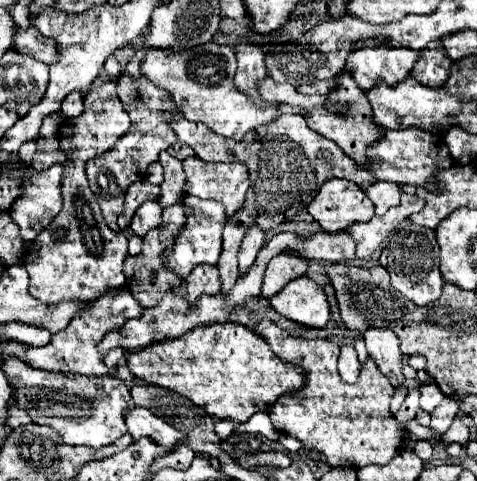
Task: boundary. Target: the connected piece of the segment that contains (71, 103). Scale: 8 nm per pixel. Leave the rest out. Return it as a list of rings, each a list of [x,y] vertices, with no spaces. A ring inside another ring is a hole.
[[[71,92],[67,98],[65,98],[65,102],[63,102],[63,106],[61,106],[61,112],[67,116],[67,118],[75,118],[75,116],[79,116],[81,112],[83,112],[83,94],[81,92]]]

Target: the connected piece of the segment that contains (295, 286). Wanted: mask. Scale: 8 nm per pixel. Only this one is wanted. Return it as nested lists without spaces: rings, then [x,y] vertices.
[[[301,276],[291,280],[271,300],[275,312],[307,328],[325,328],[329,322],[329,304],[321,286]]]

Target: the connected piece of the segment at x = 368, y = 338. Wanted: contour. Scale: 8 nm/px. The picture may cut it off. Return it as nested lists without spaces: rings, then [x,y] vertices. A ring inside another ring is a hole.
[[[369,328],[363,332],[363,340],[367,344],[369,356],[375,360],[377,368],[389,378],[389,382],[399,388],[405,384],[405,376],[401,372],[403,356],[399,350],[399,338],[389,328]]]

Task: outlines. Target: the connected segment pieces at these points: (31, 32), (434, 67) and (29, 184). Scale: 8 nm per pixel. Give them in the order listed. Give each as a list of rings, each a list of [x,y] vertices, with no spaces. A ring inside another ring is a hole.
[[[17,26],[17,36],[13,40],[13,50],[33,56],[39,62],[53,64],[59,58],[57,44],[51,38],[45,38],[35,26],[29,26],[27,30]]]
[[[423,50],[417,66],[413,68],[413,78],[429,88],[439,88],[449,78],[451,60],[441,50]]]
[[[55,164],[49,170],[43,170],[39,174],[35,174],[33,168],[25,168],[23,192],[11,206],[11,218],[21,228],[21,238],[25,242],[35,240],[51,224],[51,220],[61,212],[61,206],[63,206],[61,172],[63,172],[63,166],[59,166],[59,164]]]

